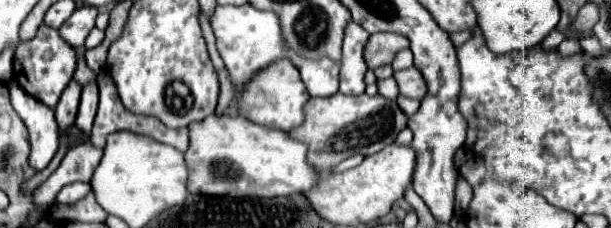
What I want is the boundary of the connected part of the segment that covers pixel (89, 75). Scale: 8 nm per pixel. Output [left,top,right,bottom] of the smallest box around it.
[74,53,96,85]

